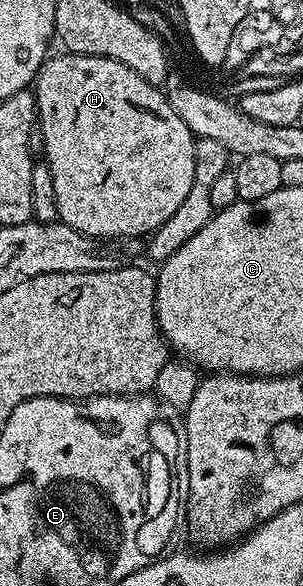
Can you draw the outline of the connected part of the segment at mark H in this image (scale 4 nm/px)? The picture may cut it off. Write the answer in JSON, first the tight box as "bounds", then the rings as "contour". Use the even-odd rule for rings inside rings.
{"bounds":[33,54,195,241],"contour":[[[52,54],[39,68],[35,76],[33,90],[35,93],[35,109],[37,112],[37,131],[43,134],[42,158],[49,161],[49,169],[53,173],[53,190],[57,192],[58,222],[77,229],[83,235],[89,235],[96,241],[131,241],[135,235],[150,236],[157,230],[173,213],[177,213],[181,201],[189,197],[189,189],[193,189],[193,173],[195,172],[195,140],[188,125],[181,121],[173,106],[170,105],[166,94],[160,88],[154,87],[149,81],[145,81],[133,69],[121,65],[112,59],[106,59],[100,55],[63,55]]]}

